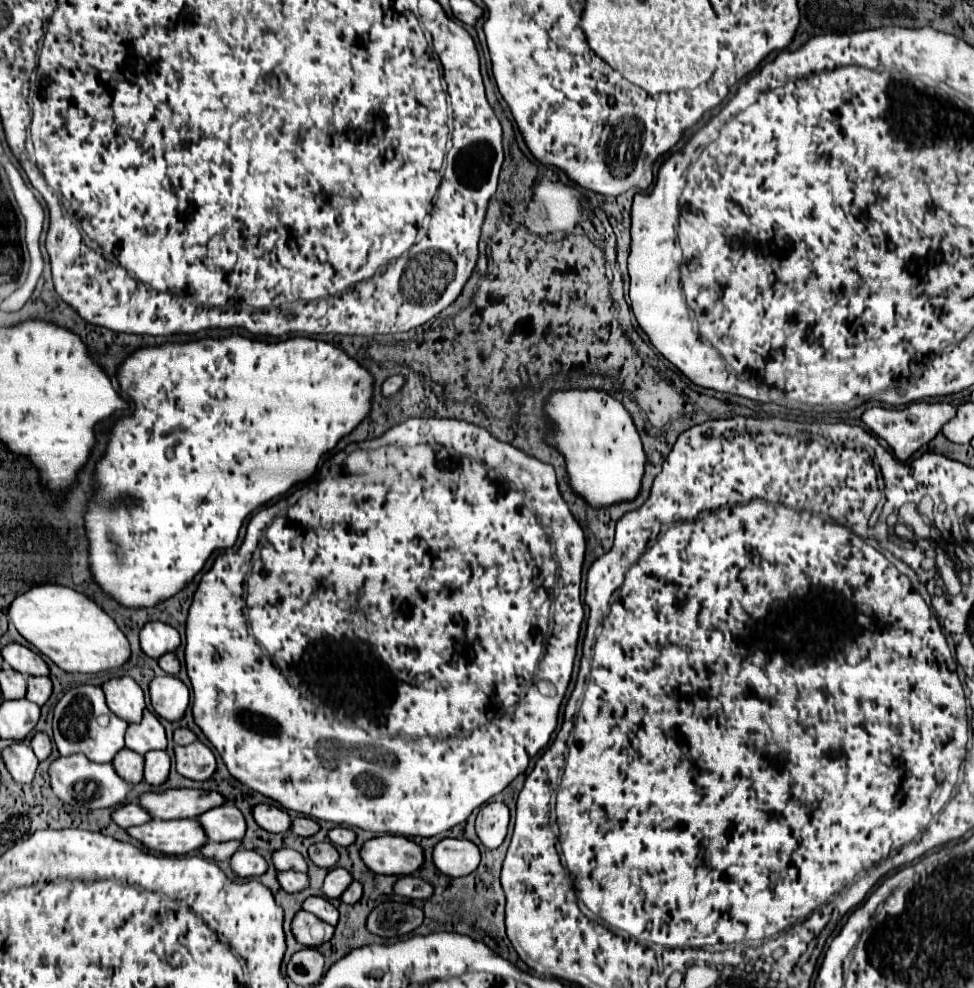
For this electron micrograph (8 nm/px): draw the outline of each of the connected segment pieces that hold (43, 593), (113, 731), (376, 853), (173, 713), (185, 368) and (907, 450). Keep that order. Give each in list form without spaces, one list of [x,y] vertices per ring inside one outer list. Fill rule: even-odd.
[[[58,584],[34,586],[28,592],[14,598],[8,606],[8,622],[46,658],[50,658],[64,672],[102,672],[110,668],[120,668],[130,658],[130,644],[116,622],[86,594]]]
[[[74,686],[70,688],[54,706],[54,718],[52,718],[52,730],[54,730],[54,742],[56,748],[60,752],[60,756],[70,756],[70,754],[86,754],[88,760],[104,764],[104,762],[112,762],[112,758],[116,756],[118,750],[124,748],[124,730],[126,730],[128,722],[114,716],[104,700],[104,692],[100,686]],[[100,714],[108,714],[110,716],[110,724],[106,728],[98,726],[96,718]]]
[[[376,836],[360,848],[362,862],[376,874],[406,876],[420,868],[422,848],[404,836]]]
[[[158,676],[150,682],[150,700],[158,716],[168,722],[176,722],[184,716],[190,692],[176,676]]]
[[[228,336],[228,338],[216,338],[216,340],[200,340],[200,342],[188,342],[188,344],[166,344],[160,348],[142,348],[134,352],[126,362],[120,366],[120,386],[136,404],[136,412],[128,418],[122,418],[116,422],[106,456],[96,466],[96,480],[98,480],[98,500],[90,504],[90,510],[86,514],[86,536],[90,540],[90,564],[94,580],[112,594],[122,606],[132,608],[146,608],[154,606],[160,600],[166,600],[174,596],[178,590],[184,588],[188,580],[192,580],[208,560],[208,556],[218,548],[230,548],[236,544],[240,524],[244,518],[254,512],[258,506],[266,504],[278,494],[286,494],[296,482],[308,480],[316,472],[316,464],[320,456],[326,450],[332,450],[336,442],[350,434],[370,412],[370,398],[372,398],[372,376],[350,356],[346,356],[342,350],[334,348],[328,342],[322,340],[310,340],[310,338],[288,338],[286,342],[266,344],[260,340],[250,340],[244,336]],[[122,494],[130,494],[138,500],[142,500],[138,506],[126,508],[126,506],[112,506],[112,500],[116,500]]]
[[[916,402],[906,408],[898,408],[898,410],[874,406],[862,414],[862,422],[876,436],[880,436],[882,440],[888,442],[888,446],[894,450],[898,460],[906,462],[916,450],[920,450],[924,444],[928,444],[940,432],[942,424],[946,424],[954,416],[954,412],[956,412],[956,408],[946,402]]]

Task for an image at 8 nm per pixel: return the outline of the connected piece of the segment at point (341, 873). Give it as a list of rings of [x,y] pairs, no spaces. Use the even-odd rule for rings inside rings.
[[[332,868],[324,880],[322,892],[328,898],[340,898],[340,894],[350,886],[350,882],[352,882],[352,876],[344,868]]]

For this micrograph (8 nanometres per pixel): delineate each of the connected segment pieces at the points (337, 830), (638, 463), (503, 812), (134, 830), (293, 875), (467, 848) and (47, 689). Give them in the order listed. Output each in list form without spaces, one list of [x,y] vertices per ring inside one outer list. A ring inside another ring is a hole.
[[[334,826],[332,830],[328,830],[328,838],[336,846],[350,846],[356,840],[356,834],[352,830],[348,830],[348,828]]]
[[[556,390],[546,402],[546,414],[554,424],[548,442],[566,458],[570,486],[592,506],[610,506],[636,498],[644,474],[644,450],[638,430],[626,408],[600,390]]]
[[[488,802],[476,816],[476,834],[488,850],[496,850],[508,834],[508,824],[508,806],[504,802]]]
[[[150,820],[142,826],[126,828],[126,832],[134,840],[138,840],[148,852],[174,856],[198,850],[206,842],[206,836],[196,820]]]
[[[288,870],[288,872],[276,872],[276,878],[278,878],[278,884],[286,890],[286,892],[300,892],[308,886],[308,878],[304,872],[294,872],[294,870]]]
[[[444,838],[434,846],[432,862],[438,872],[458,878],[468,876],[476,870],[480,862],[478,846],[470,840],[458,840],[458,838]]]
[[[28,676],[28,692],[26,698],[42,706],[52,694],[52,682],[48,676]]]

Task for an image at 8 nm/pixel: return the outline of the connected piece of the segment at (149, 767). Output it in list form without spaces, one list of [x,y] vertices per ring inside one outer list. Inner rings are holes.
[[[152,750],[144,756],[146,764],[144,764],[144,780],[148,784],[162,784],[168,778],[168,770],[170,770],[170,758],[164,750]]]

